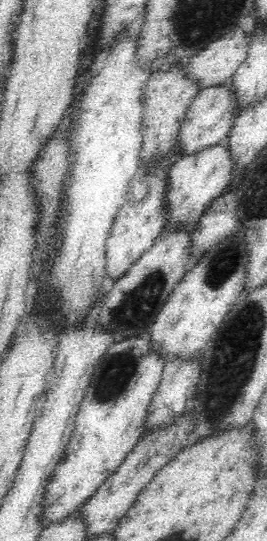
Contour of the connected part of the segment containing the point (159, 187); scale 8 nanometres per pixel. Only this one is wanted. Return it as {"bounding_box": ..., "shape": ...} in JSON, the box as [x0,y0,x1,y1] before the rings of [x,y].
{"bounding_box":[106,140,183,281],"shape":[[[177,140],[174,148],[162,156],[160,162],[142,163],[132,178],[129,192],[125,196],[125,202],[116,216],[110,236],[106,242],[106,279],[117,281],[140,258],[143,252],[152,248],[156,237],[165,229],[169,222],[169,204],[166,197],[169,190],[169,173],[179,159],[182,159],[183,151],[179,148],[180,140]]]}

